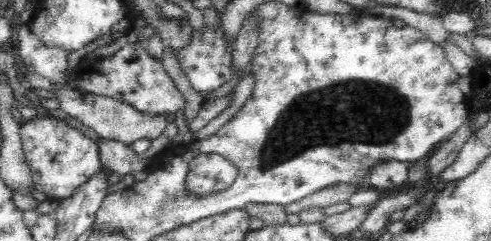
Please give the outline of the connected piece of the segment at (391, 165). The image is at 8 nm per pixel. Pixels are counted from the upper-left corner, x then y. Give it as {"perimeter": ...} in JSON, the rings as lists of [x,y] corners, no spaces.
{"perimeter":[[[381,162],[369,173],[367,186],[378,191],[394,190],[409,182],[410,162]]]}

